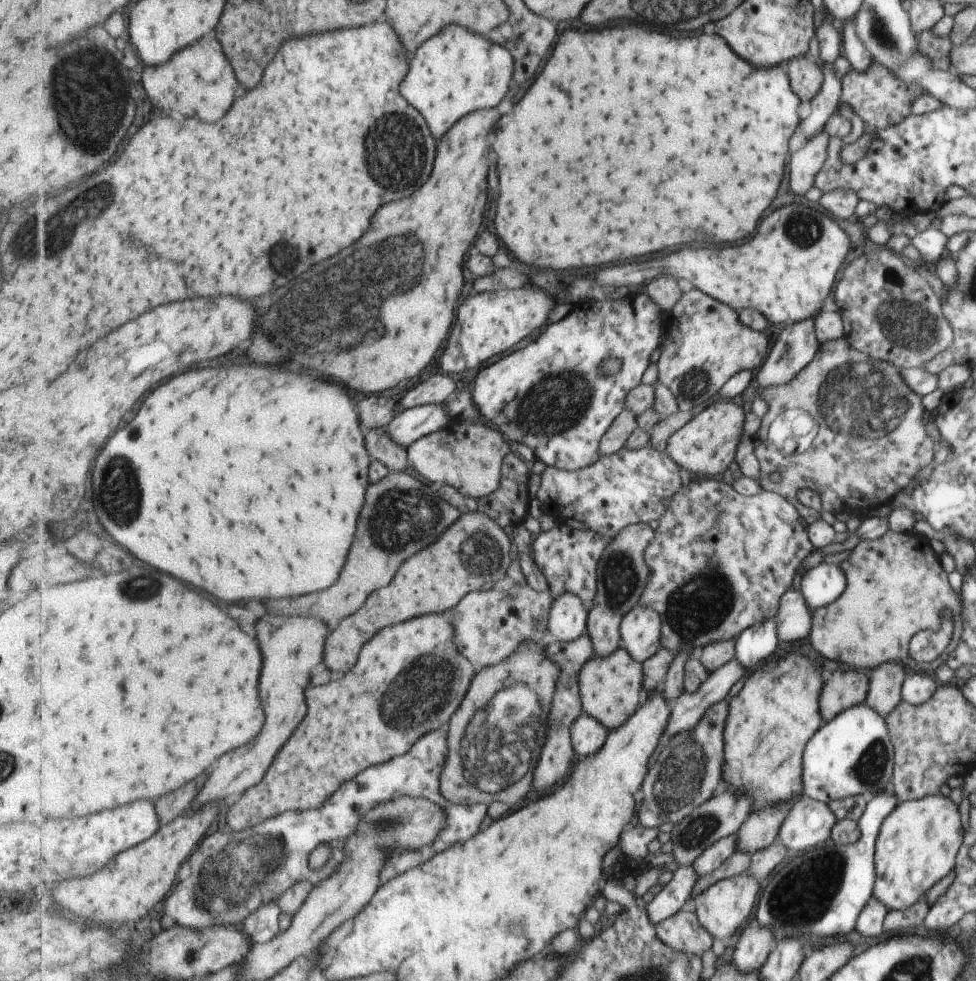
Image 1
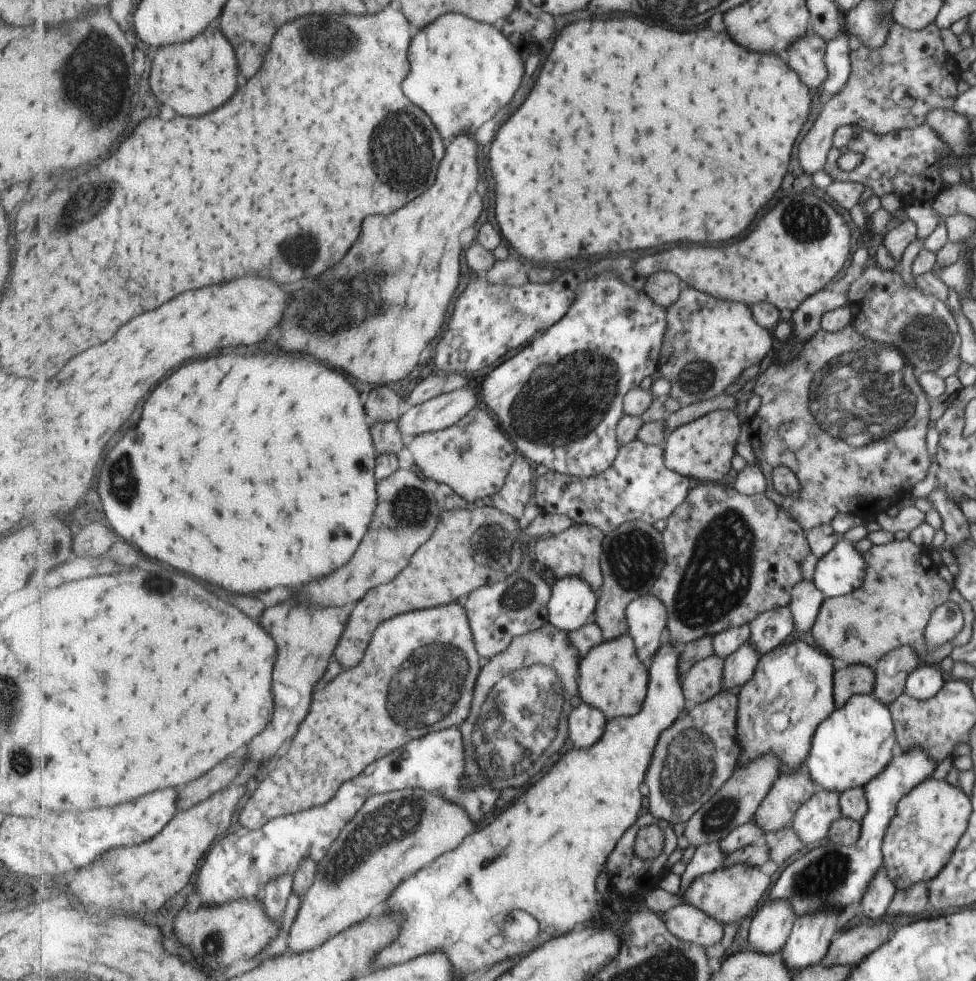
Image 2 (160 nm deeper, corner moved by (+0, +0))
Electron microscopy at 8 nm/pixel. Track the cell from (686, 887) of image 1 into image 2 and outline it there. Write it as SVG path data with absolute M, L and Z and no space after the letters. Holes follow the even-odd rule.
M720 840L702 844L697 848L688 863L685 872L681 875L679 895L684 899L684 892L698 876L724 866L726 854L720 849Z

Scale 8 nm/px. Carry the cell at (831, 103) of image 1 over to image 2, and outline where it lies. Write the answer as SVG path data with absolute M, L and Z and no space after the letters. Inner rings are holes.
M839 30L827 42L827 51L824 53L824 65L827 67L828 76L825 77L821 99L833 96L845 84L849 73L853 69L850 64L847 32Z

